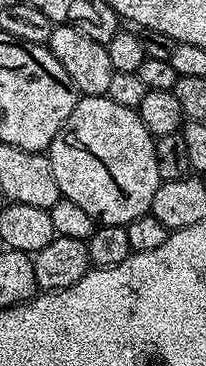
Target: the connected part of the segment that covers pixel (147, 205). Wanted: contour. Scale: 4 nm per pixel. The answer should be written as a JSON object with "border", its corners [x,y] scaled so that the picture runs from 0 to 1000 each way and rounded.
{"border":[[[510,260],[490,265],[388,262],[383,279],[364,284],[354,303],[335,314],[335,325],[316,325],[296,358],[277,358],[277,369],[252,380],[248,402],[223,410],[223,421],[233,434],[257,445],[257,478],[277,486],[277,511],[301,536],[354,544],[354,555],[383,557],[481,615],[617,615],[646,598],[694,593],[709,582],[728,582],[743,533],[762,533],[762,511],[782,497],[762,478],[752,388],[757,377],[733,372],[733,363],[704,347],[704,336],[684,336],[684,325],[660,301],[631,298],[626,292],[587,292],[587,281],[549,281],[549,270],[529,270]]]}

